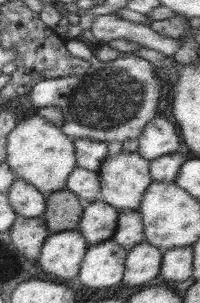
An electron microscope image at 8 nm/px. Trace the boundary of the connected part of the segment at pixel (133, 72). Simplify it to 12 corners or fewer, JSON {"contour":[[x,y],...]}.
{"contour":[[133,53],[38,81],[38,108],[60,107],[73,139],[137,139],[160,115],[163,86]]}

